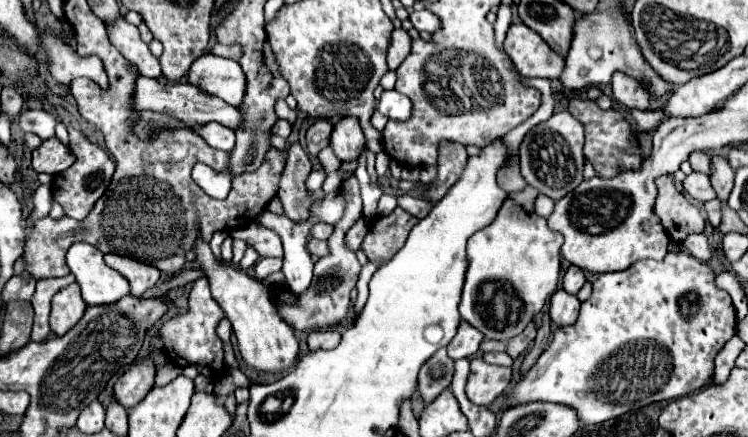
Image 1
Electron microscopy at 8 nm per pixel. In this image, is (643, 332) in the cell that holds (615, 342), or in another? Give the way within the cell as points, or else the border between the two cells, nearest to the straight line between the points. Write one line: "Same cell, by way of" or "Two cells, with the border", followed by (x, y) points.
Same cell, by way of (629, 337)

